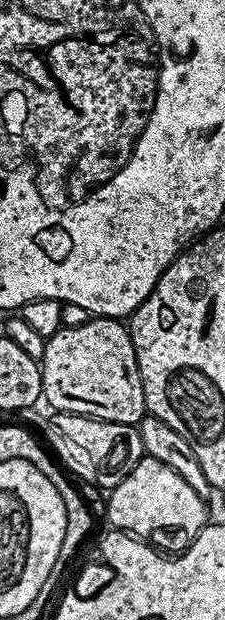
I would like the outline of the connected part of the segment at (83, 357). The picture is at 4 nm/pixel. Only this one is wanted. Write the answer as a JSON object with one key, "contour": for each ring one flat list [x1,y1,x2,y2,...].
{"contour":[[92,317,89,321,85,321,85,325,62,326,46,340,41,362,43,399,49,406,56,407,54,409,56,412,68,411,74,415,84,415,101,421,132,425,138,425,143,416,148,414,131,332,124,324,122,327,119,323,122,322,115,317]]}

